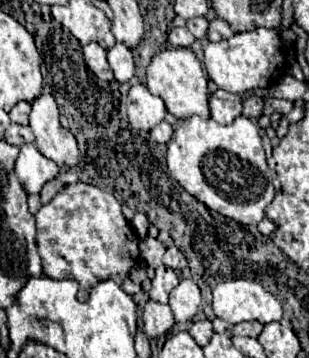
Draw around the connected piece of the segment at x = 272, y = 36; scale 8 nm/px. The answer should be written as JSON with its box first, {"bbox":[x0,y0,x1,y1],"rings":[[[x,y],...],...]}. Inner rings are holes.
{"bbox":[204,28,284,94],"rings":[[[256,28],[252,32],[234,34],[232,38],[216,44],[210,42],[204,48],[204,66],[210,80],[232,94],[244,94],[254,88],[270,88],[270,84],[274,84],[282,76],[284,66],[280,34],[278,30]]]}

